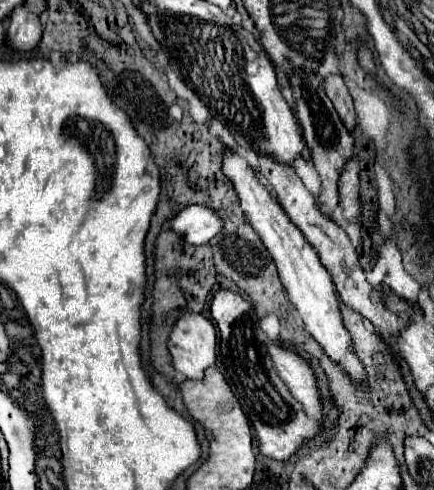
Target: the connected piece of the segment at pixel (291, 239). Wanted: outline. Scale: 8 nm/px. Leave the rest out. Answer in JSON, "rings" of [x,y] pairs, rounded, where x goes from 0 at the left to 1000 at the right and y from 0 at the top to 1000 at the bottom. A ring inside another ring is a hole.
{"rings":[[[546,312],[523,316],[514,324],[514,349],[518,349],[523,365],[541,378],[541,390],[551,398],[560,435],[569,439],[574,455],[597,476],[601,492],[611,496],[624,524],[634,529],[643,565],[652,573],[652,586],[661,590],[675,622],[684,627],[684,639],[689,639],[703,671],[744,704],[749,720],[767,737],[790,745],[790,753],[800,753],[800,761],[809,761],[809,769],[818,769],[818,778],[836,778],[841,753],[836,753],[832,737],[823,733],[823,724],[813,720],[809,684],[800,680],[800,671],[786,655],[781,610],[772,602],[763,561],[740,541],[735,520],[726,516],[726,508],[717,508],[717,500],[703,492],[698,476],[671,455],[661,435],[647,427],[647,418],[634,406],[624,406],[615,382],[592,369],[583,345],[569,337],[569,329],[560,320],[551,320]]]}

